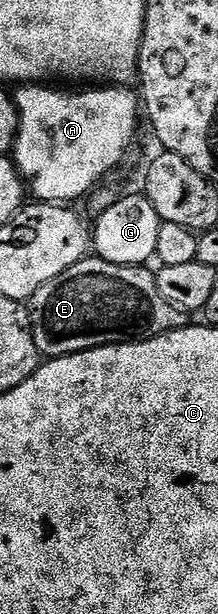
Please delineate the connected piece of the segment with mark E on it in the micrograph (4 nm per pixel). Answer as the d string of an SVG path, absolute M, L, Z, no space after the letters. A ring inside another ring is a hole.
M87 256L79 264L75 264L67 272L63 272L59 276L55 276L55 280L51 280L47 284L43 284L43 288L39 288L39 292L35 292L33 297L28 299L29 319L33 325L33 335L35 336L35 348L46 359L65 358L69 354L78 354L84 350L94 350L100 346L118 346L124 342L146 342L152 338L158 338L161 334L169 334L173 330L180 330L186 325L187 314L184 310L177 310L171 304L167 304L167 300L163 300L163 296L159 293L159 284L157 283L156 273L148 265L144 266L120 266L119 264L111 264L104 262L102 258L96 256Z

